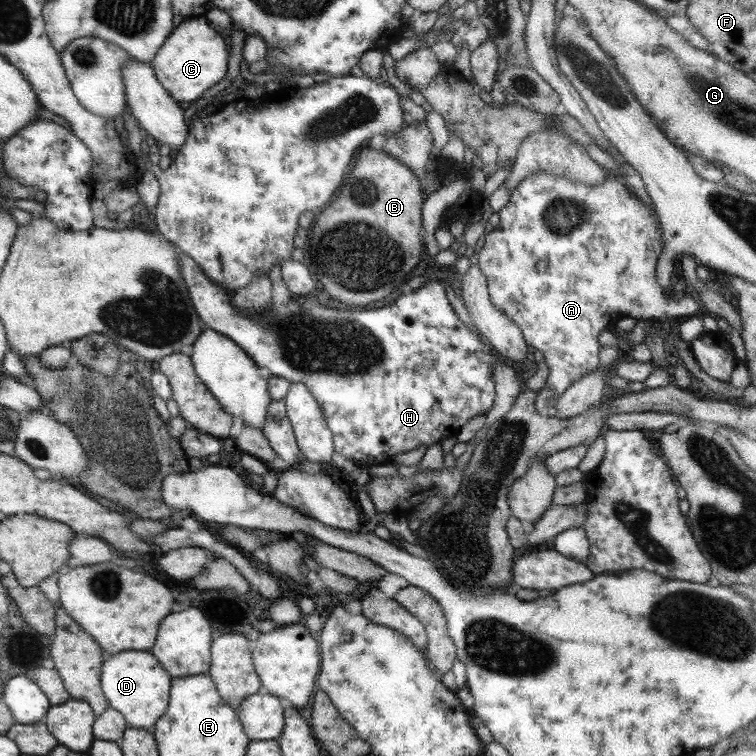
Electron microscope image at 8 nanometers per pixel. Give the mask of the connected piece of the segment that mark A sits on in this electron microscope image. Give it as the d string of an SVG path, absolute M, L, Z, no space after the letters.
M534 172L525 177L512 190L509 202L497 212L499 216L499 231L489 230L487 236L481 241L477 248L477 267L483 272L488 284L488 294L491 296L492 303L501 312L504 312L511 321L516 324L523 332L525 343L529 344L532 350L537 350L543 355L542 361L548 368L546 384L553 390L555 397L549 402L548 412L553 408L553 400L564 392L568 386L575 383L579 378L584 377L587 373L595 370L597 366L597 334L605 331L609 324L615 325L620 318L631 317L636 320L653 320L663 321L672 317L692 317L698 310L698 304L690 296L683 296L678 302L673 300L665 300L661 294L661 285L656 280L656 261L662 251L663 238L661 237L661 228L657 221L653 207L641 201L639 198L633 198L629 194L629 189L623 186L617 180L609 180L608 176L599 184L588 184L583 182L572 182L564 176L556 176L556 174L545 174L542 172Z

